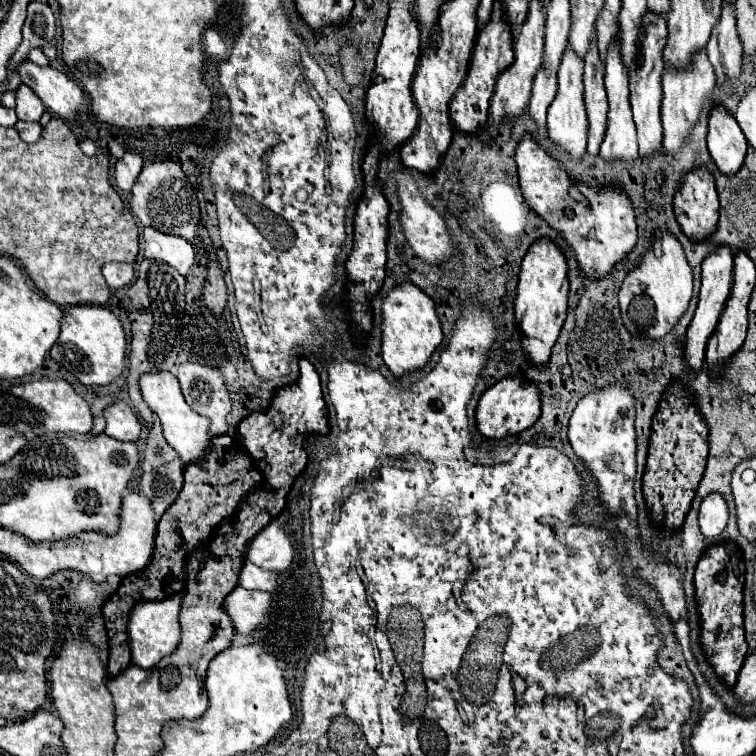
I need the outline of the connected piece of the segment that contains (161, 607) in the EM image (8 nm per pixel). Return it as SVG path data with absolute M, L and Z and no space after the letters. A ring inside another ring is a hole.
M170 596L166 600L154 600L154 602L138 602L128 620L128 642L132 650L132 662L138 664L140 668L152 668L160 658L172 654L178 646L178 608L180 608L182 598Z

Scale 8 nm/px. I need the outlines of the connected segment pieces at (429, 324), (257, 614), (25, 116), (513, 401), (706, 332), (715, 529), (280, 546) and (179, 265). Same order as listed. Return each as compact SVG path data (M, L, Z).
M412 282L394 286L382 302L382 358L394 376L422 368L442 342L442 326L434 302Z
M236 586L224 600L224 610L228 612L234 630L238 634L250 634L264 616L268 616L270 594L260 590L246 590Z
M24 84L16 88L16 116L18 120L40 120L44 114L44 104L42 100Z
M508 376L500 380L496 386L488 388L488 392L482 394L476 408L478 430L486 438L504 438L510 434L518 434L530 428L538 420L538 416L540 416L540 390L534 382L522 376Z
M722 244L718 246L716 250L712 250L704 262L702 262L702 288L700 288L700 300L698 300L698 308L696 308L696 314L694 314L694 320L688 328L688 340L686 340L686 346L684 346L684 352L686 352L686 362L690 368L694 370L700 370L702 362L704 362L704 352L706 352L706 342L710 338L710 334L714 332L718 320L720 320L720 314L724 310L724 304L728 300L728 294L730 294L730 286L732 286L732 268L734 268L734 254L732 250Z
M720 492L708 494L700 504L700 530L706 538L716 540L726 528L728 522L728 504Z
M274 520L252 538L244 552L244 560L272 572L284 572L292 564L292 556L292 542Z
M144 228L144 256L146 258L158 258L166 264L174 266L182 276L192 268L194 264L194 248L192 244L182 236L170 236L156 228Z

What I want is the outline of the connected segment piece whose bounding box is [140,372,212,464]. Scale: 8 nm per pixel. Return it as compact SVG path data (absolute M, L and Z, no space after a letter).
M146 372L140 376L140 392L142 392L142 398L148 404L148 408L152 408L152 412L160 418L164 438L180 454L182 462L190 464L192 460L198 460L200 456L204 456L204 452L208 450L208 444L212 440L208 436L210 420L196 414L186 404L180 384L178 384L178 378L172 372Z

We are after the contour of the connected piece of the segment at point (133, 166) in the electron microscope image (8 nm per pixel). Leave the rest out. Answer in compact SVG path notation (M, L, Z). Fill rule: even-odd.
M126 152L114 166L114 178L116 178L116 184L122 192L130 194L140 170L142 170L142 158L134 152Z

